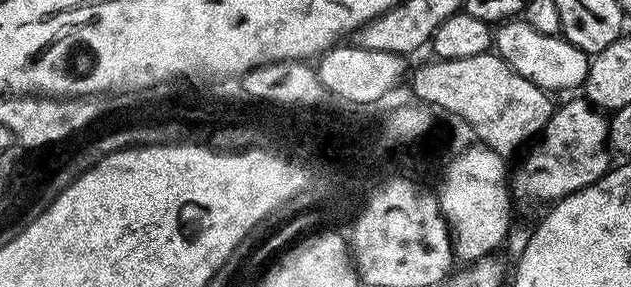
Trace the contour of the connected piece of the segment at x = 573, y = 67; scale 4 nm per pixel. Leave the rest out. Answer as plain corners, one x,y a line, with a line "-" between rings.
523,20
502,21
494,30
494,50
518,76
530,80
545,92
583,87
587,80
589,55
562,36
534,32

